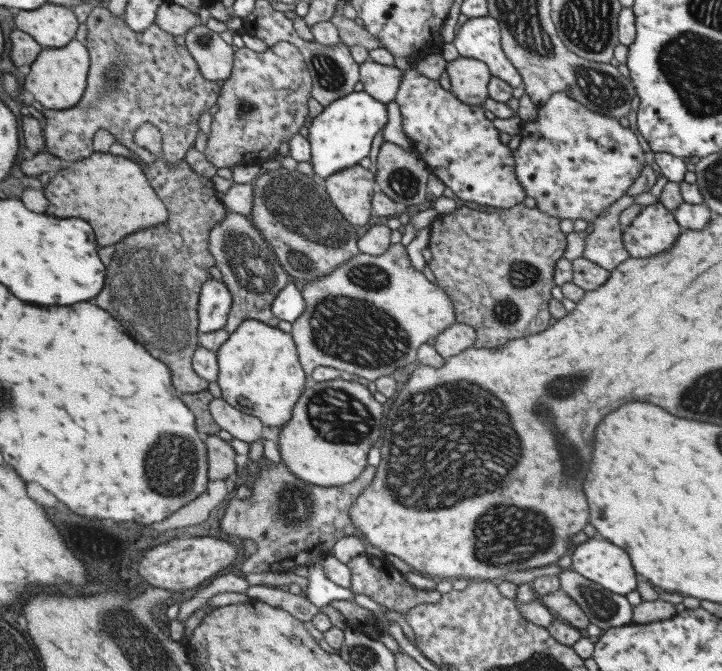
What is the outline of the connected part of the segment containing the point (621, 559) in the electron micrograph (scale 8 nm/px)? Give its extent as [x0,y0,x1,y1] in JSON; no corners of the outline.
[569,536,636,595]

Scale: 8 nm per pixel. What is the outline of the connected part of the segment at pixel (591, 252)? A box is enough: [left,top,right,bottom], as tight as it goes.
[581,194,633,272]

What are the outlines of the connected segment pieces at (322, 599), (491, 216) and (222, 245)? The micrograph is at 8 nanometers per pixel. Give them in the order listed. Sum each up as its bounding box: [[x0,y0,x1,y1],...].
[[305,562,353,608],[427,203,565,348],[208,209,288,334]]

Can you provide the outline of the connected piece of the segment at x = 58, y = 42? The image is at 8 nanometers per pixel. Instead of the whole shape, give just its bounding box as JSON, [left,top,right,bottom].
[15,4,77,48]

